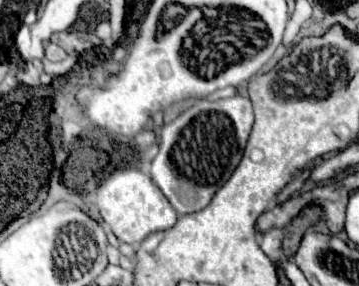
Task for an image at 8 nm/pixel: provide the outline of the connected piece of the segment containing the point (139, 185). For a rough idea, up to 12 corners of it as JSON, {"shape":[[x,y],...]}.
{"shape":[[117,169],[97,189],[115,237],[137,245],[175,225],[153,179]]}

